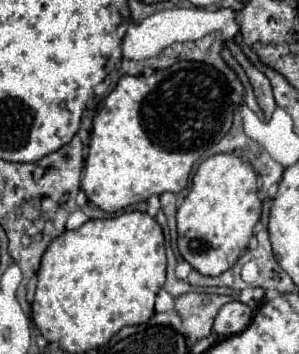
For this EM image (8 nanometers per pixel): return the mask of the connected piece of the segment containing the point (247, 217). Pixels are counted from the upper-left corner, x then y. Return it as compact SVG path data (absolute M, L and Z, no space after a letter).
M236 154L206 158L194 178L188 196L178 208L178 252L204 276L218 276L230 270L246 252L252 230L260 220L260 198L256 172Z

